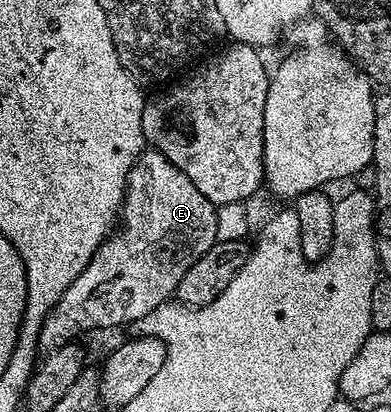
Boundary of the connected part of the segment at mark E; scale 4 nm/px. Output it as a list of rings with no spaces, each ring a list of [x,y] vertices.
[[[149,148],[139,159],[140,170],[145,181],[145,215],[130,228],[129,234],[118,229],[106,238],[105,245],[93,253],[87,268],[67,292],[63,292],[59,305],[41,326],[39,346],[42,351],[48,352],[66,341],[61,318],[67,325],[78,326],[81,330],[93,330],[96,326],[105,330],[108,326],[125,326],[128,322],[136,324],[140,318],[170,301],[187,268],[219,241],[216,232],[218,207],[207,200],[171,160]]]

